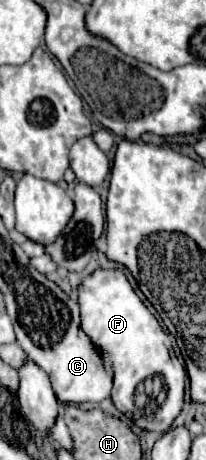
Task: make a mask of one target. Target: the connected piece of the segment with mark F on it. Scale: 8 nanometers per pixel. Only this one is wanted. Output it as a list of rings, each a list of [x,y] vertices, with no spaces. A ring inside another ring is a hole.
[[[96,268],[90,276],[86,276],[80,284],[80,312],[82,312],[82,330],[90,336],[94,346],[104,354],[106,364],[110,362],[114,374],[112,402],[114,406],[126,414],[136,426],[146,430],[166,432],[174,418],[180,414],[184,403],[185,380],[187,372],[172,350],[172,340],[162,330],[158,320],[150,314],[144,302],[136,296],[130,286],[126,274],[118,268]],[[148,376],[160,376],[168,386],[166,400],[152,416],[142,416],[142,412],[134,404],[134,388],[146,380]]]

